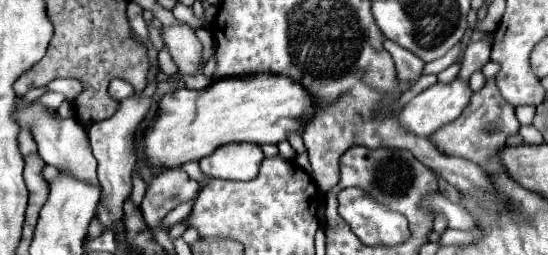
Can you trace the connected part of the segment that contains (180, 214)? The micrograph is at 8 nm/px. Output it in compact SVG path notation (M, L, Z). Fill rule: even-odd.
M191 200L185 203L181 203L176 207L176 209L173 209L164 219L163 223L167 228L170 228L174 223L183 221L186 219L191 211L192 207L194 205L195 200Z

